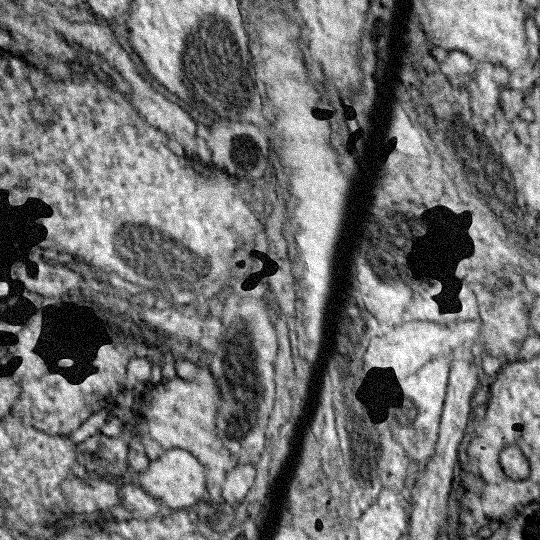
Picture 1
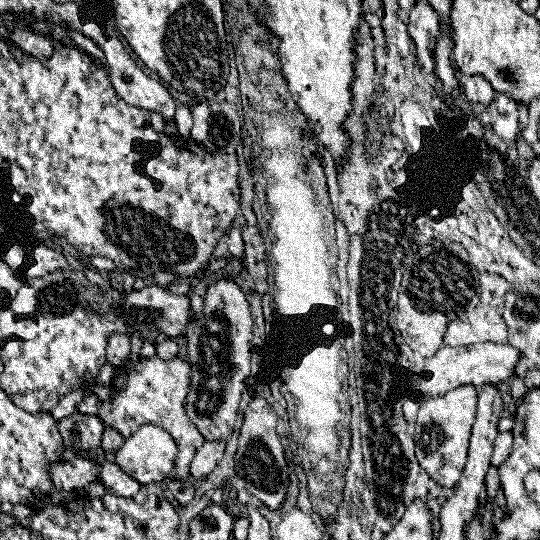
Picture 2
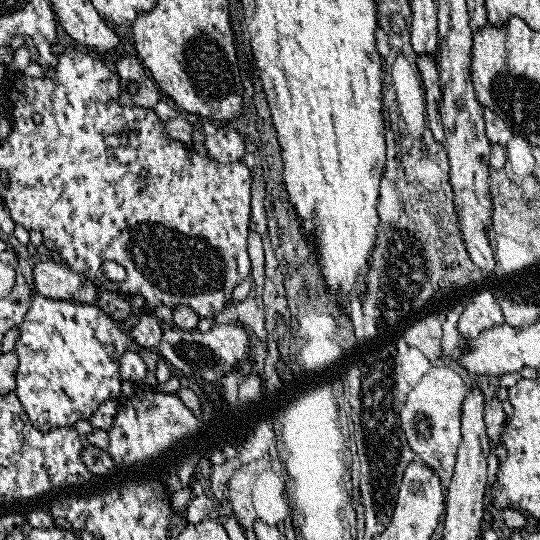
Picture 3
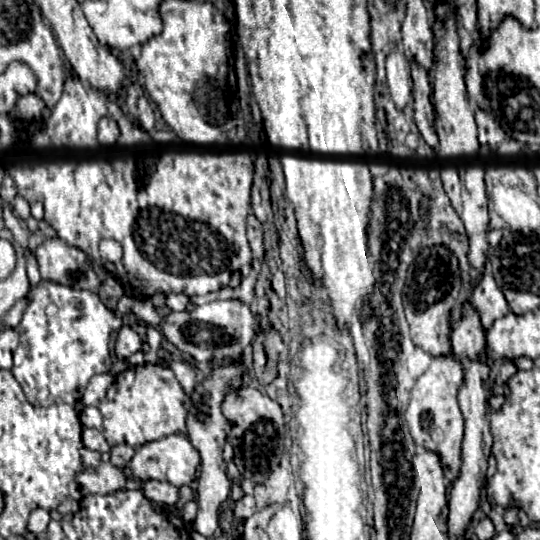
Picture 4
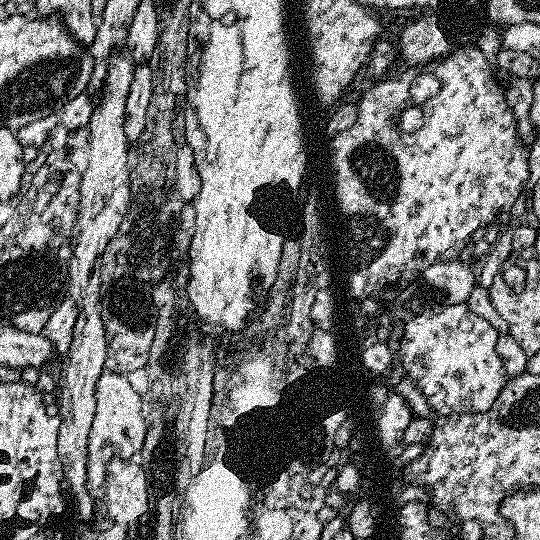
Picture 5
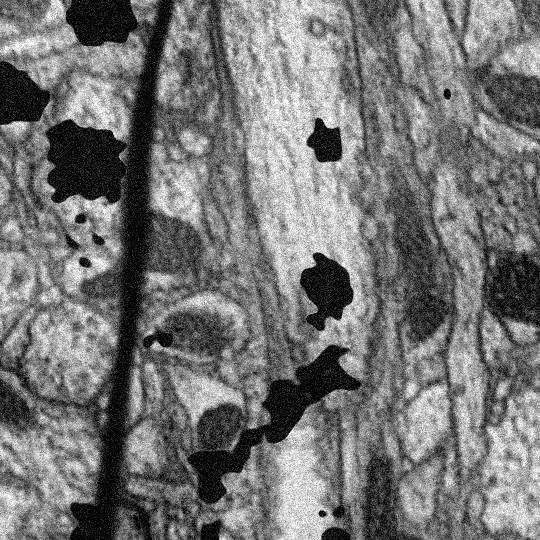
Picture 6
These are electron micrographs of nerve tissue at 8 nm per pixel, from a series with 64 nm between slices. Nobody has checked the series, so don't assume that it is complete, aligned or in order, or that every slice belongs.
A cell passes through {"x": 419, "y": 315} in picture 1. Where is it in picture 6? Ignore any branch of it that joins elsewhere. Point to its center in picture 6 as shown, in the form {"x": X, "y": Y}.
{"x": 497, "y": 347}

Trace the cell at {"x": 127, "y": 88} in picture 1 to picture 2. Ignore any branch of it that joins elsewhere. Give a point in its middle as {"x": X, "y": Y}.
{"x": 86, "y": 44}

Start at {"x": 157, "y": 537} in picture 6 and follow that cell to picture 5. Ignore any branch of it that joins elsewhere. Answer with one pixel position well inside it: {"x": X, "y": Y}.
{"x": 360, "y": 524}

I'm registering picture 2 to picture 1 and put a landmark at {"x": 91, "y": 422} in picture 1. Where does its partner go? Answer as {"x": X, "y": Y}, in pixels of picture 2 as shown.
{"x": 69, "y": 399}

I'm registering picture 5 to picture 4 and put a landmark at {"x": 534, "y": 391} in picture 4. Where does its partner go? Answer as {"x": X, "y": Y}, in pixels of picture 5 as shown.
{"x": 16, "y": 405}

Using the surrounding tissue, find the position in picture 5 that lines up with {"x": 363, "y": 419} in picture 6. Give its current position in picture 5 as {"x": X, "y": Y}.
{"x": 184, "y": 411}

